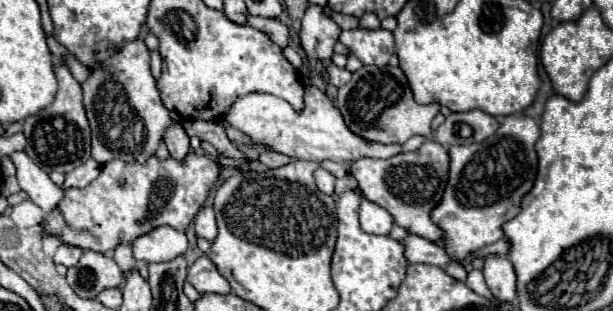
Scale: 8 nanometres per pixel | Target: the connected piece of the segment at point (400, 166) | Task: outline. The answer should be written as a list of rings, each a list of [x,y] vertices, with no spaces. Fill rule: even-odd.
[[[424,142],[414,152],[402,152],[388,160],[376,160],[376,158],[360,158],[352,162],[350,174],[358,180],[358,186],[362,190],[362,196],[382,208],[386,208],[394,222],[408,232],[422,236],[426,240],[438,242],[442,238],[442,232],[434,222],[430,222],[430,210],[440,202],[442,190],[446,186],[446,174],[448,174],[448,150],[438,142]]]

